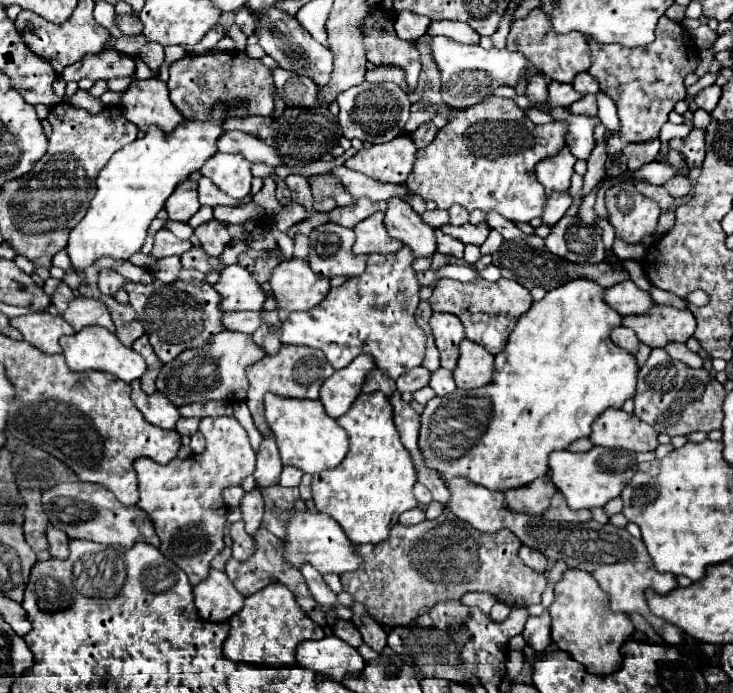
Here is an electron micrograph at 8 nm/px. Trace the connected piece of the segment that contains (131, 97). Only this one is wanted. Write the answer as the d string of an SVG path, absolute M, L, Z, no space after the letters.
M158 77L140 81L136 79L122 97L122 113L130 123L138 125L140 131L148 131L152 125L170 135L182 121L182 113L174 109L168 99L168 87Z

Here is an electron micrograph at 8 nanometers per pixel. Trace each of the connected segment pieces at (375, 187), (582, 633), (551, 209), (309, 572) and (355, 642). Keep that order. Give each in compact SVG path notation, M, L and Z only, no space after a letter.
M344 165L342 167L336 167L330 171L346 189L348 193L354 197L354 199L360 199L360 197L368 197L372 201L388 201L390 197L406 197L408 191L404 185L390 185L390 183L380 183L380 181L374 181L358 171L350 171L346 169Z
M580 569L564 571L562 579L554 587L554 603L550 605L552 617L552 641L558 649L566 651L572 659L584 665L584 669L592 675L610 675L622 665L622 645L634 633L634 627L624 613L610 613L606 609L606 597L602 597L602 589L590 577L590 573L582 573Z
M552 193L546 197L544 203L544 213L542 213L542 223L544 225L554 225L558 219L566 213L566 209L572 205L572 199L568 193Z
M304 563L304 565L300 567L300 573L304 575L304 579L306 579L306 585L308 585L310 593L314 595L314 599L316 599L320 605L324 605L324 607L334 607L334 605L338 603L336 593L328 589L328 585L324 583L322 575L316 571L316 567L314 567L314 565Z
M338 619L338 621L336 621L336 627L334 627L334 635L340 637L342 641L346 641L348 645L356 647L356 649L364 643L362 637L360 637L360 633L358 633L358 629L354 627L352 621L342 621L342 619Z

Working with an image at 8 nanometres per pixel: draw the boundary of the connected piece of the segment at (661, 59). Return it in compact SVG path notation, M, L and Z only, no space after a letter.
M666 15L660 17L656 27L656 39L644 47L598 45L588 41L592 49L592 67L588 73L598 79L600 91L614 99L618 107L620 129L608 135L608 155L622 153L630 143L646 143L658 139L660 127L668 121L668 113L674 105L686 97L684 77L694 73L698 65L698 49L690 33Z

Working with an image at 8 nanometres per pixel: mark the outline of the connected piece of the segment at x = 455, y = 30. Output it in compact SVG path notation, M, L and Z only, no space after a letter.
M432 21L422 39L432 39L434 35L446 35L460 43L478 43L478 33L474 33L470 25L456 23L456 21L454 23L452 21Z

